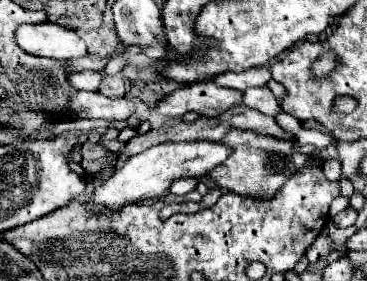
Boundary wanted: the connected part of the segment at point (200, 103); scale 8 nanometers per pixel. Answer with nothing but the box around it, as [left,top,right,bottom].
[155,80,241,118]

